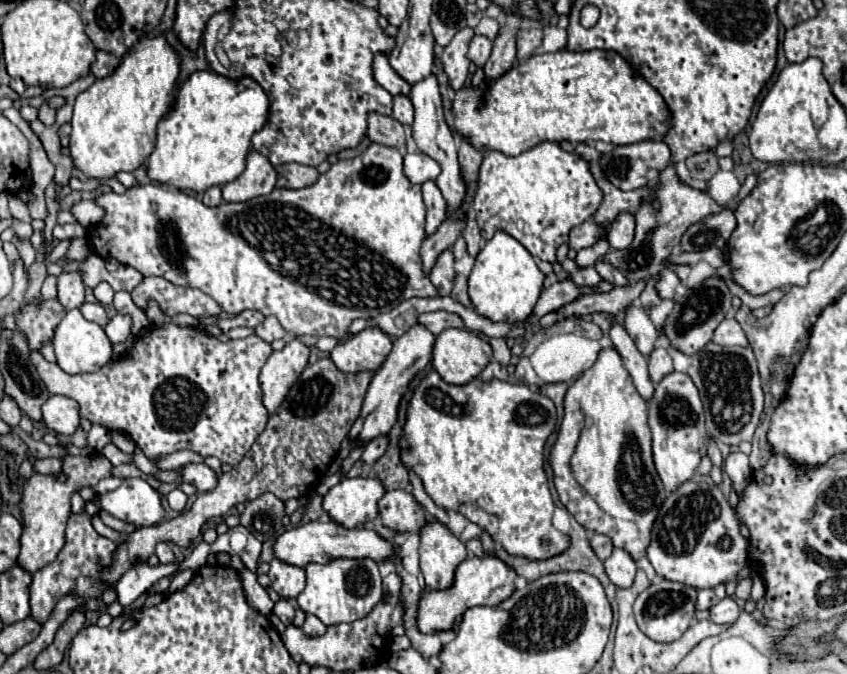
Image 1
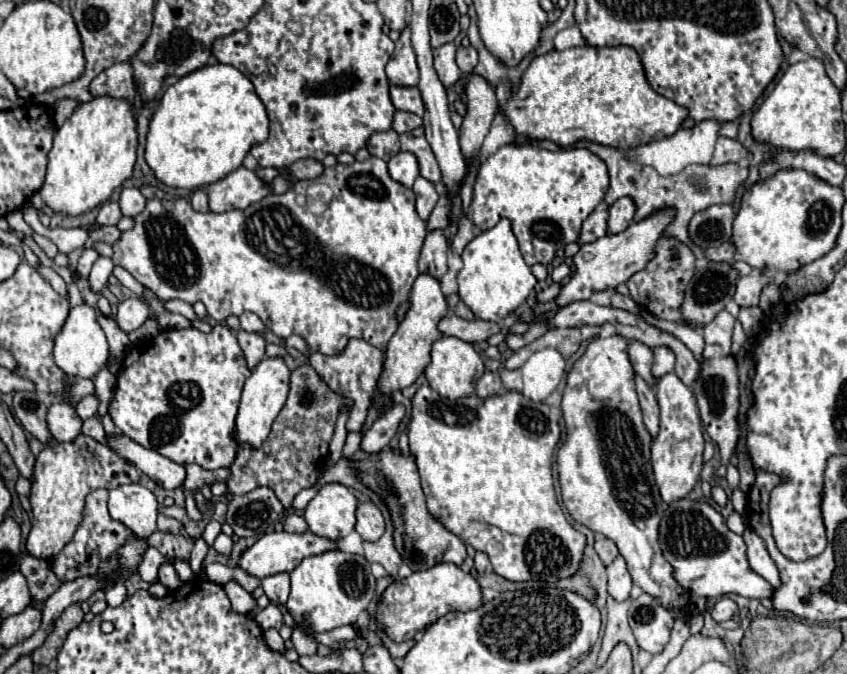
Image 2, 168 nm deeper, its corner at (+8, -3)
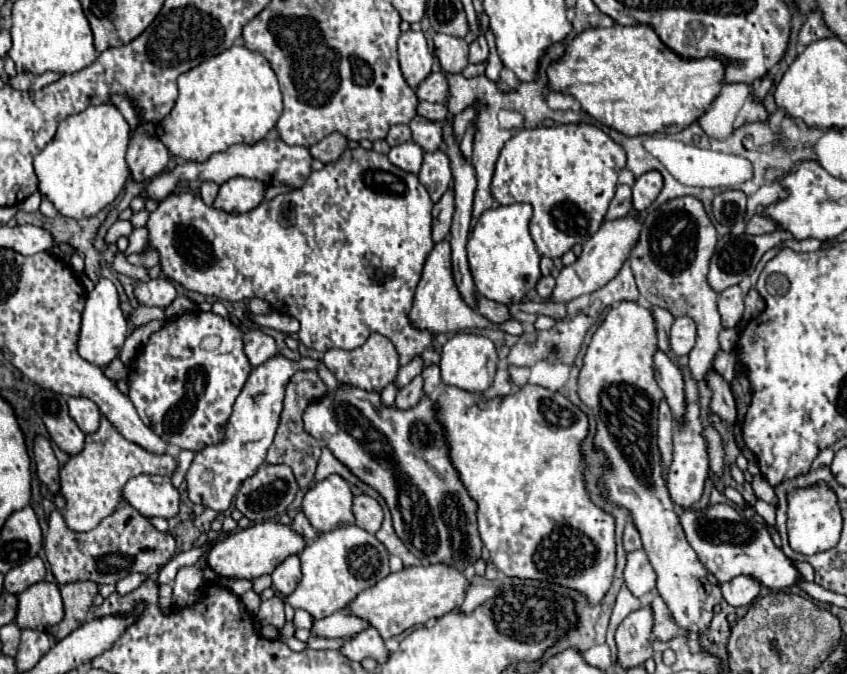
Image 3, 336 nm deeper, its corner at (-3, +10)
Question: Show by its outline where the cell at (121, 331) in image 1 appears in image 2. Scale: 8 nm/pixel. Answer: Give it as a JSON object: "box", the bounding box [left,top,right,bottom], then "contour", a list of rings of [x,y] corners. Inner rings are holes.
{"box":[115,298,149,334],"contour":[[[129,298],[129,300],[119,304],[119,312],[117,312],[115,320],[117,320],[117,326],[125,334],[129,334],[135,328],[139,328],[147,320],[147,316],[149,316],[149,310],[143,304],[143,300],[141,298]]]}

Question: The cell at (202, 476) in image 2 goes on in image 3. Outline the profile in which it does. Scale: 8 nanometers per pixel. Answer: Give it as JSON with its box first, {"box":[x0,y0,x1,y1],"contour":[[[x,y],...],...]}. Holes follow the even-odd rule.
{"box":[186,355,298,509],"contour":[[[276,355],[250,371],[250,377],[244,383],[244,389],[234,401],[224,441],[216,445],[206,445],[202,451],[198,451],[186,473],[188,497],[192,503],[200,503],[210,509],[230,507],[240,485],[248,477],[252,477],[252,473],[256,473],[256,469],[264,463],[266,451],[272,445],[272,439],[280,421],[284,389],[296,371],[298,371],[298,365],[282,355]]]}

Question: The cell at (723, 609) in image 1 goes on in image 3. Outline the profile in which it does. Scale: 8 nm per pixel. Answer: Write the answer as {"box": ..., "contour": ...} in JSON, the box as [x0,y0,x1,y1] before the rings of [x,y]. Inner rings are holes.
{"box":[722,575,762,607],"contour":[[[740,575],[722,585],[722,595],[730,605],[742,607],[742,605],[750,605],[758,597],[760,587],[762,585],[760,581],[756,581],[756,577]]]}

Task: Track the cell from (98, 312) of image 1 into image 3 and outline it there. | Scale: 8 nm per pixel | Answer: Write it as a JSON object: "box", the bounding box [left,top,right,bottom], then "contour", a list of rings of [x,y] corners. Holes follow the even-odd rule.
{"box":[130,307,164,327],"contour":[[[138,307],[134,311],[134,315],[130,317],[130,327],[140,327],[148,321],[164,321],[164,309],[156,309],[156,307]]]}

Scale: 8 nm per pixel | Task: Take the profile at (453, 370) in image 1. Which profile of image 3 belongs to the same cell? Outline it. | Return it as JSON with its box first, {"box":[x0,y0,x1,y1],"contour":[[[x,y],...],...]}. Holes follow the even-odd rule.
{"box":[440,333,496,393],"contour":[[[456,333],[444,347],[442,347],[442,359],[440,359],[440,371],[442,371],[442,383],[450,387],[464,389],[468,393],[484,393],[492,381],[496,371],[496,347],[488,337],[474,335],[474,333]]]}

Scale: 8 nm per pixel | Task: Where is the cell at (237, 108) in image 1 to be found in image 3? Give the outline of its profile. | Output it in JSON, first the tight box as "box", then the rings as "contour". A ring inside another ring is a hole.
{"box":[158,45,282,161],"contour":[[[232,45],[224,53],[200,63],[198,67],[182,73],[178,77],[180,95],[172,113],[158,125],[160,141],[170,149],[172,155],[184,161],[206,161],[214,153],[222,153],[236,143],[256,143],[264,139],[282,115],[282,95],[278,89],[278,79],[270,63],[258,53],[244,45]]]}

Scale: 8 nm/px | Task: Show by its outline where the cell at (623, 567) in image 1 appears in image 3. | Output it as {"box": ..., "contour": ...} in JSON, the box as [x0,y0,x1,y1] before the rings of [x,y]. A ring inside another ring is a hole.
{"box":[624,549,656,597],"contour":[[[644,549],[628,553],[624,579],[626,579],[628,589],[636,597],[642,597],[642,595],[650,593],[656,587],[656,573],[654,573]]]}

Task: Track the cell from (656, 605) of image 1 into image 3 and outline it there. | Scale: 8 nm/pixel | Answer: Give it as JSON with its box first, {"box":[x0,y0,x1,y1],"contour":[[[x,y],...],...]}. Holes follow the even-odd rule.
{"box":[652,595,678,641],"contour":[[[660,595],[654,597],[652,611],[654,611],[654,637],[660,641],[670,641],[672,637],[676,637],[678,627],[676,627],[674,619],[672,619],[672,615]]]}

